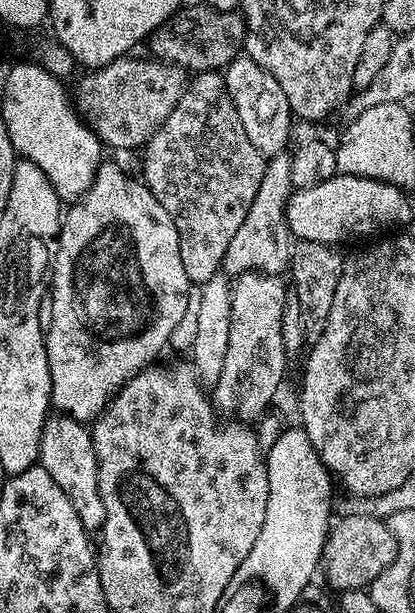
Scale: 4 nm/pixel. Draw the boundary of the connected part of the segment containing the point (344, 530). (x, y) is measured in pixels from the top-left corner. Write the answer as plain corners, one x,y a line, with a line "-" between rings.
350,513
341,520
334,522
329,528
329,536
325,538
325,552
321,554
323,564
323,575
325,579
334,587
337,593
350,591
351,589
365,589
375,581
395,561
397,556
397,542
391,533
388,522
384,519
376,519
374,515
359,515

